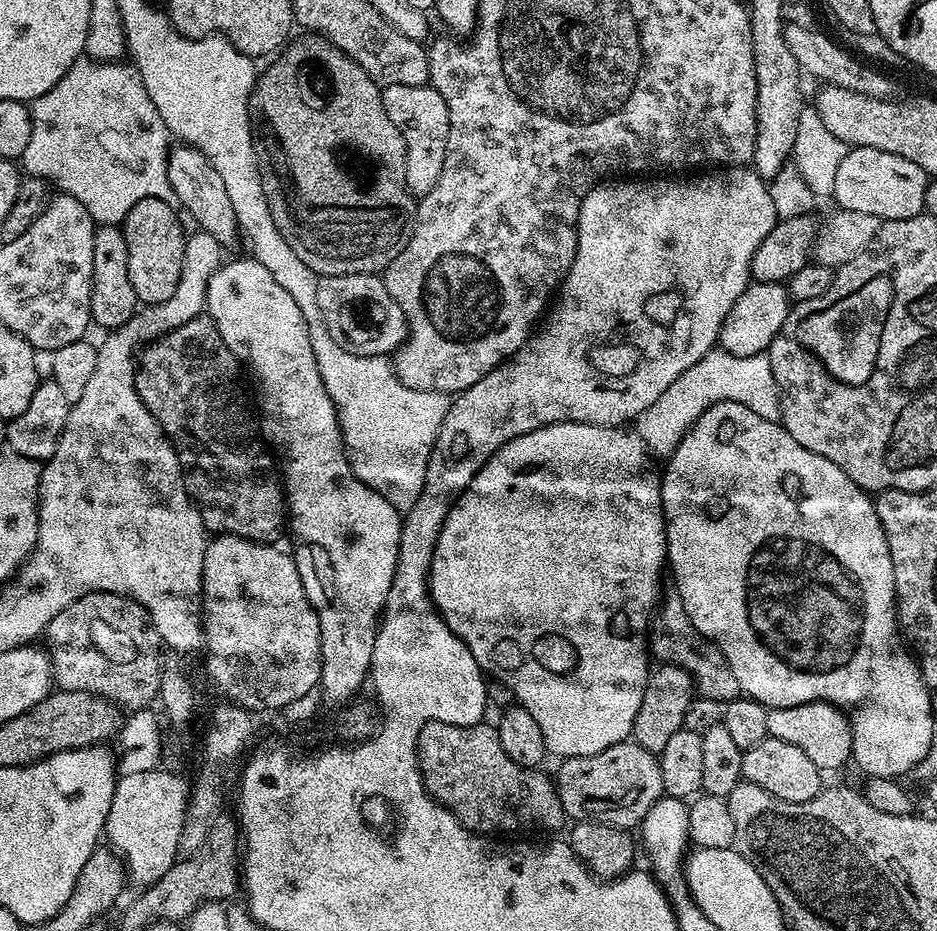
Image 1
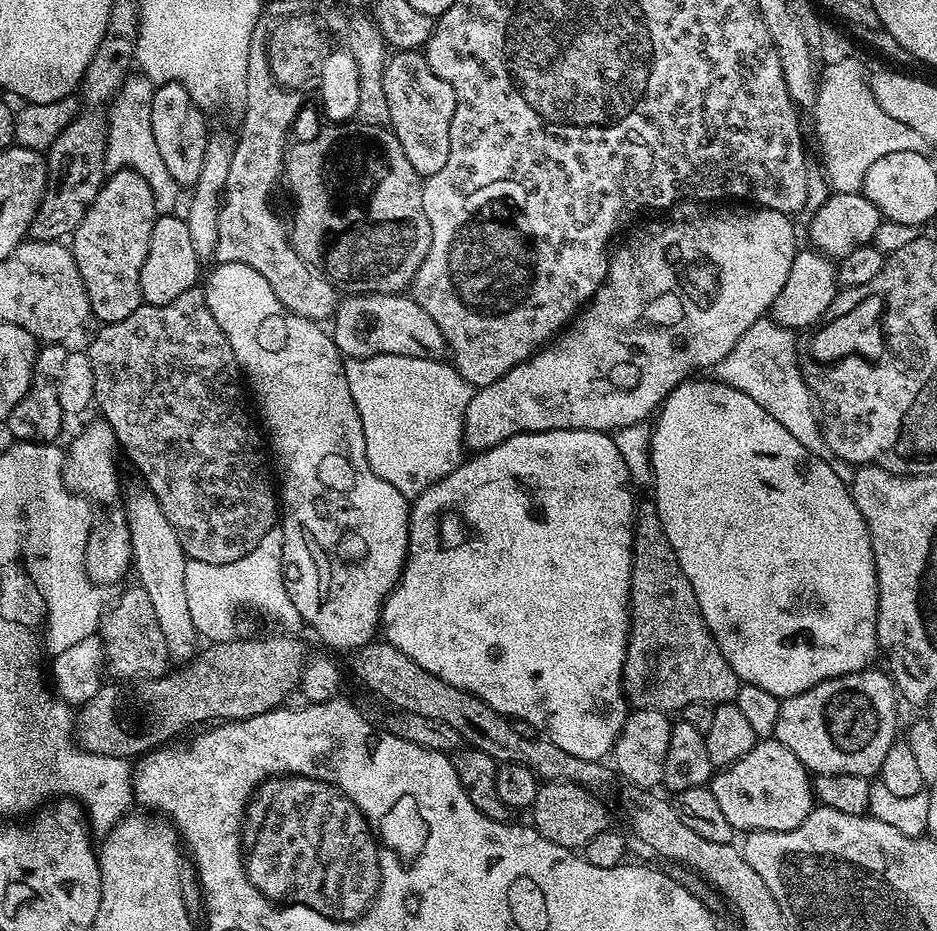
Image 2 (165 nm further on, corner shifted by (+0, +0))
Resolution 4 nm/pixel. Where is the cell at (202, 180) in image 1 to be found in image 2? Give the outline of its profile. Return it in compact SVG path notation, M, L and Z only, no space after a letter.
M171 80L169 84L159 85L152 93L150 126L154 130L154 143L166 170L170 170L170 178L174 178L177 185L195 185L198 174L202 174L202 158L206 158L206 142L210 135L204 116L194 98L190 98L186 86L178 82Z

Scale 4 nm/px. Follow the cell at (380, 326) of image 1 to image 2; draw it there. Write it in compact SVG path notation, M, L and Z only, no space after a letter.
M357 292L348 294L337 303L330 335L337 348L348 358L377 356L378 354L402 354L427 360L444 360L449 355L448 343L438 330L438 322L430 318L411 295L382 294L381 292Z

